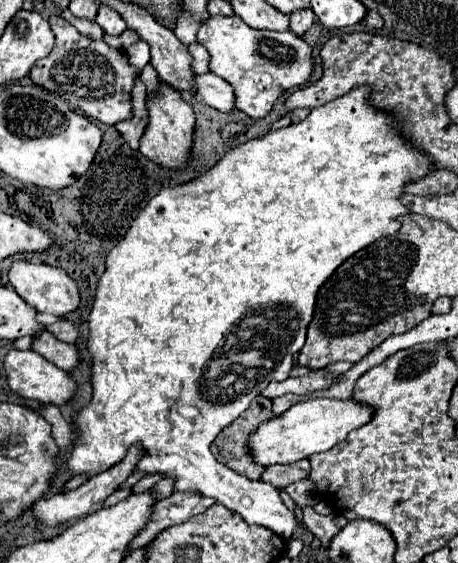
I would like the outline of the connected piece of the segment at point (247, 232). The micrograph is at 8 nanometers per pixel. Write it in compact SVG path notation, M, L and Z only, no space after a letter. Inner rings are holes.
M358 88L358 90L348 92L342 98L336 98L324 106L318 106L298 124L290 124L288 128L272 130L262 138L248 140L248 142L228 150L224 154L224 158L220 158L202 176L198 176L186 184L178 184L174 188L160 188L160 192L154 198L150 198L150 202L134 218L126 236L122 238L122 242L110 250L110 254L106 256L106 270L98 280L98 288L94 294L94 304L92 304L90 320L88 320L88 338L86 338L86 350L92 358L90 360L92 400L88 406L80 408L74 414L74 428L76 428L74 436L76 438L74 438L70 458L66 460L66 472L72 476L78 476L78 474L96 476L96 474L112 468L114 464L122 462L124 456L128 454L128 448L138 444L138 446L142 446L142 458L136 464L136 470L132 474L142 474L142 476L160 474L160 476L170 478L174 482L174 490L196 492L196 494L202 494L206 498L214 498L218 504L224 504L228 510L240 514L248 524L264 526L264 528L272 530L274 534L282 536L284 540L294 538L298 534L298 530L306 528L306 524L302 520L298 520L298 516L284 506L278 490L272 488L272 484L268 484L268 482L250 480L250 478L240 476L238 472L230 470L228 466L220 464L212 456L210 444L218 436L220 428L224 428L232 420L236 420L250 406L250 402L262 394L262 390L268 386L270 380L286 380L288 378L288 372L292 368L292 358L304 346L306 328L312 320L312 312L314 312L314 304L316 304L316 292L320 288L320 284L324 284L324 280L328 280L328 276L332 276L336 266L342 264L346 258L350 258L358 250L366 248L368 244L376 242L378 238L396 234L400 230L398 216L408 214L408 208L398 202L398 198L402 196L402 186L410 180L418 180L418 178L426 176L428 172L430 172L430 160L424 158L420 152L416 152L402 136L396 134L392 118L388 114L370 106L368 88ZM284 308L292 310L294 316L288 318ZM254 310L264 310L262 312L262 318L266 322L264 326L242 324L242 320L246 320ZM254 350L256 350L256 364L248 366L254 370L254 374L248 376L248 372L244 372L246 366L242 366L242 362L248 362L246 360L248 352L252 352L252 356L254 356Z

